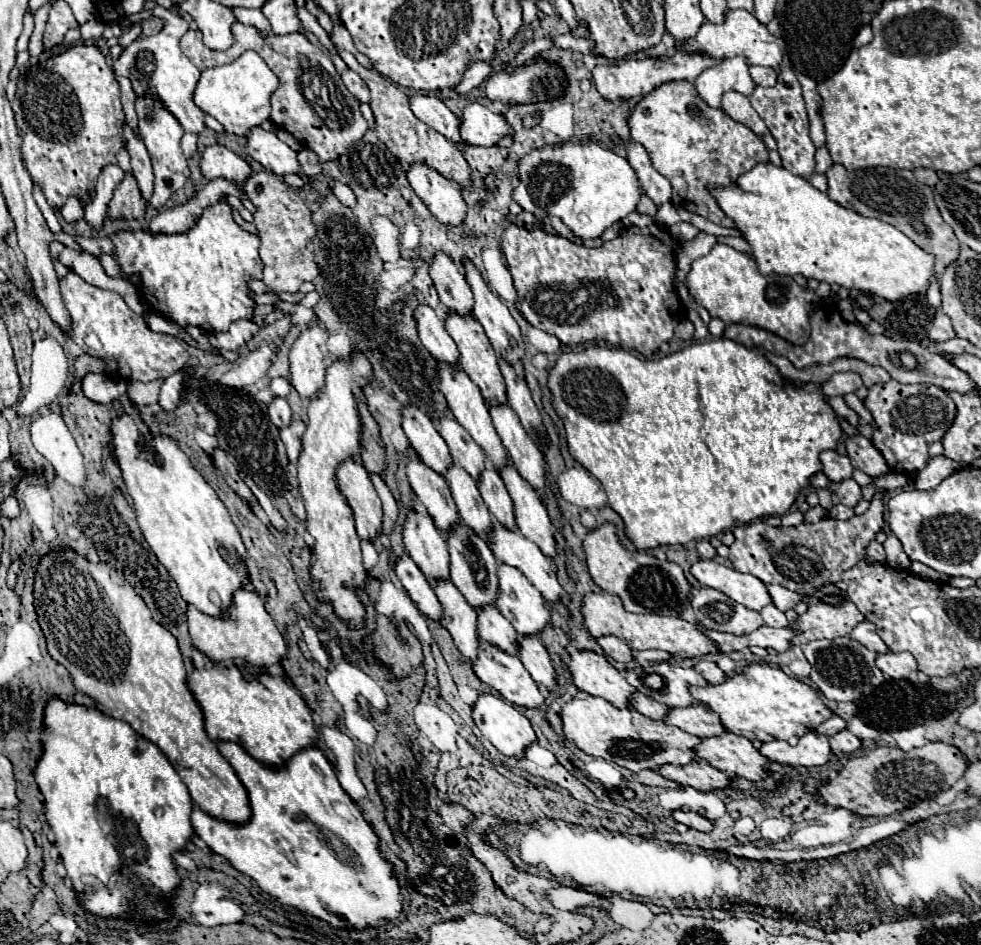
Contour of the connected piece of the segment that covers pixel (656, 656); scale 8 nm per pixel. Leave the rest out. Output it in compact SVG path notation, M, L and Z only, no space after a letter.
M632 650L634 658L638 662L662 662L662 660L670 660L668 652L662 650Z

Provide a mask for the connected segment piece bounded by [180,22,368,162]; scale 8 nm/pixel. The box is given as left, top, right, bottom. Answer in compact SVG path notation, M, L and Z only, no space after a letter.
M234 22L232 34L234 34L234 44L222 52L210 50L202 42L202 32L198 30L188 30L180 40L180 46L182 52L190 58L190 62L200 72L206 68L228 64L238 56L242 56L246 50L254 50L258 56L262 56L262 60L280 80L278 90L270 98L272 104L270 120L278 128L290 132L306 148L316 152L320 162L336 160L338 156L346 154L346 150L366 134L368 124L360 112L360 102L344 86L330 56L322 52L318 46L314 46L302 32L292 32L286 36L276 36L276 34L266 36L254 26L244 26L240 22Z

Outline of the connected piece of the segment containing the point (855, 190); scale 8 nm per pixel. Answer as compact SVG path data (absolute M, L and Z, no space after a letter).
M830 166L826 172L828 178L828 198L836 204L854 210L868 218L884 220L892 226L896 226L900 232L904 232L916 246L920 246L924 252L934 256L934 272L930 278L930 286L926 292L926 298L932 306L940 306L940 274L950 266L960 252L960 242L954 234L954 230L942 220L936 204L934 204L934 192L930 186L918 182L912 174L912 170L894 170L894 168L868 168L868 170L854 170L848 172L844 166Z

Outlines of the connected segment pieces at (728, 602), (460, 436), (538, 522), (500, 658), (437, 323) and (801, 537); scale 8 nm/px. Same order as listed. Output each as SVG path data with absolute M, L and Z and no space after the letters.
M702 588L700 594L692 600L692 610L696 622L700 622L702 626L718 632L730 632L736 636L750 634L764 624L760 612L754 612L734 602L732 598L714 588Z
M452 416L438 418L436 430L446 440L454 462L458 462L476 480L484 468L484 450L474 442L474 438Z
M502 466L498 472L514 502L518 530L526 538L530 538L548 558L552 558L556 554L554 528L536 490L520 476L520 472L514 466Z
M478 640L478 656L472 662L472 670L474 670L474 674L482 682L486 682L494 690L498 690L504 700L508 700L508 702L512 702L516 706L536 708L536 706L540 706L544 702L544 698L542 698L542 694L538 690L538 684L530 678L530 674L522 666L520 658L518 656L512 656L512 654L508 654L504 650L500 650L498 646L494 646L494 644L486 642L486 640Z
M420 304L414 310L414 320L416 320L418 336L420 336L420 342L424 344L424 348L436 360L456 364L458 362L458 348L456 348L454 340L450 338L450 334L444 330L444 324L436 316L436 312L430 306Z
M878 490L870 502L870 508L862 516L852 516L850 520L834 520L834 518L822 518L816 524L802 522L798 526L780 526L772 528L762 520L756 520L754 524L744 524L734 528L736 542L730 546L730 562L738 572L752 574L760 578L766 584L780 584L792 592L798 592L800 596L812 596L818 588L822 588L832 574L832 562L840 564L844 562L844 570L858 564L862 556L866 554L866 546L870 540L876 538L876 534L884 526L884 504L882 504L884 492Z

